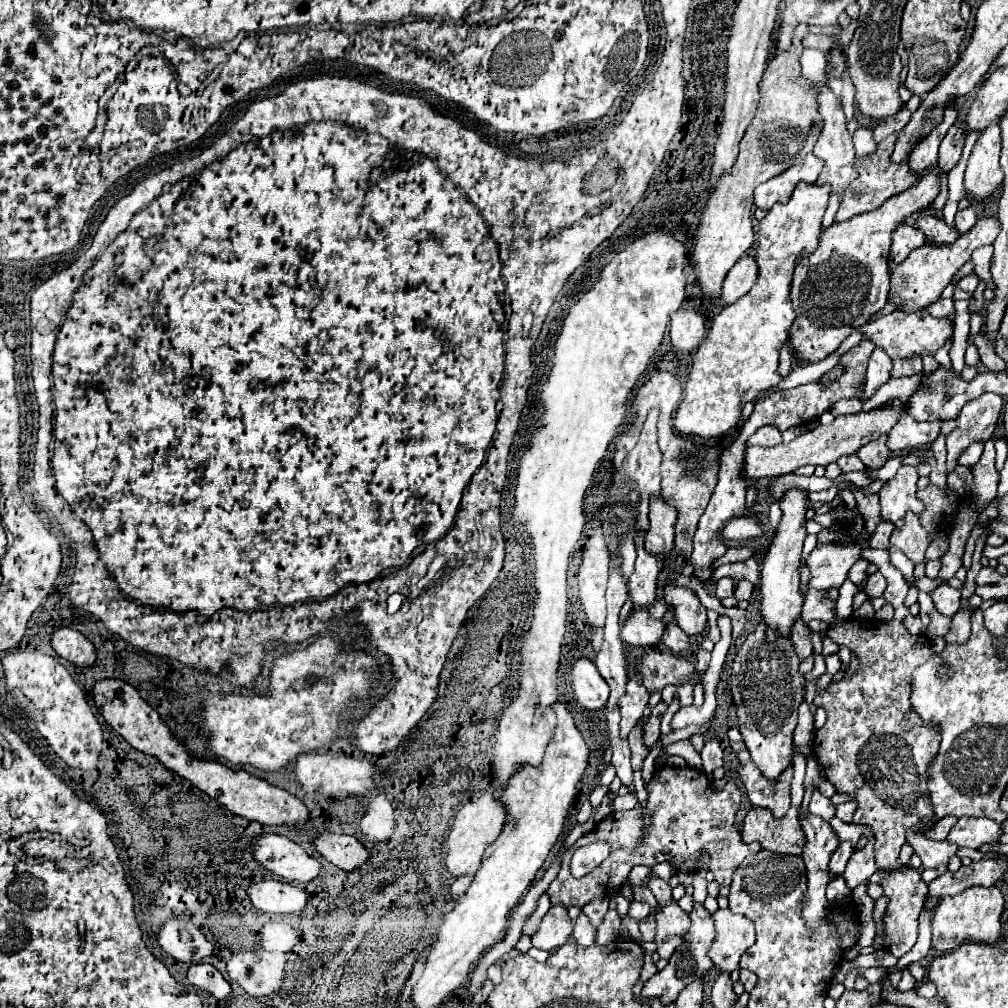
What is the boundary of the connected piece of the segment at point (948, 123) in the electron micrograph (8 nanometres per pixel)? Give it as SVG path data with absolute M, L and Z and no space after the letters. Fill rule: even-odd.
M948 107L946 113L944 113L942 123L940 123L930 135L926 135L926 137L918 143L918 147L912 151L912 155L910 155L910 159L908 159L908 165L910 165L912 173L922 173L928 165L934 165L934 163L936 163L940 141L944 139L946 131L954 125L954 121L956 121L956 111L954 111L954 107Z

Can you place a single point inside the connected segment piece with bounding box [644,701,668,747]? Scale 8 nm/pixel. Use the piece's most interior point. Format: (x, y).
(652, 730)

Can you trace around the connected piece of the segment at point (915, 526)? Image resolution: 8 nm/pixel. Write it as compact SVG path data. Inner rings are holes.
M906 513L904 521L906 521L904 527L896 529L892 533L890 543L894 547L898 547L914 565L924 563L926 561L924 553L926 553L928 543L930 543L928 531L924 527L920 527L920 517L914 513Z

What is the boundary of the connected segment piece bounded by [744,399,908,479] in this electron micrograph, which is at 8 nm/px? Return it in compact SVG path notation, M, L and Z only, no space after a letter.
M892 399L890 403L872 409L872 411L860 411L856 415L842 415L836 417L832 425L818 425L816 429L796 437L790 443L780 443L776 447L748 447L746 451L746 467L744 467L744 477L748 479L760 479L760 477L780 477L786 473L796 471L802 465L822 465L826 467L828 463L836 461L842 455L854 455L860 447L866 443L878 439L884 433L890 433L890 429L908 413L908 407L900 403L900 399Z

